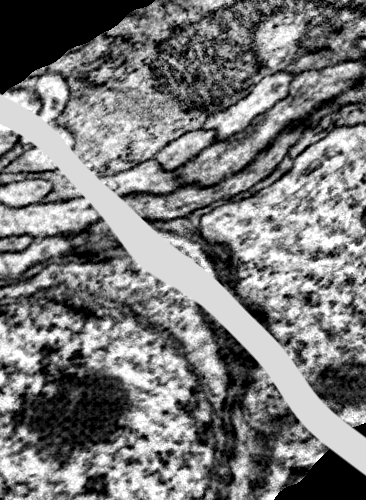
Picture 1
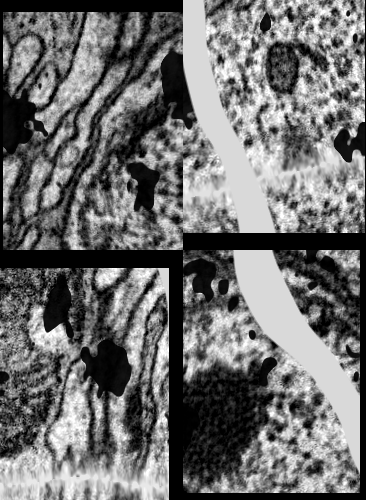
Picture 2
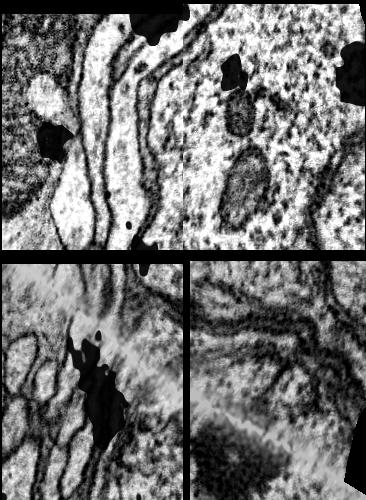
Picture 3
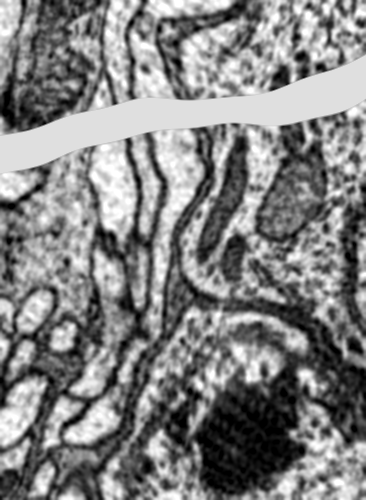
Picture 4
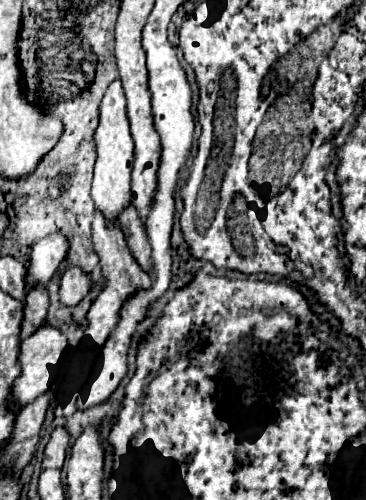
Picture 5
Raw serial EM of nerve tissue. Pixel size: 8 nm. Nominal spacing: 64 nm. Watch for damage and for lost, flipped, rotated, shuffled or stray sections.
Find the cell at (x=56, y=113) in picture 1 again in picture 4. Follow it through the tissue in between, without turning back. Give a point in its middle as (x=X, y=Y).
(x=1, y=309)

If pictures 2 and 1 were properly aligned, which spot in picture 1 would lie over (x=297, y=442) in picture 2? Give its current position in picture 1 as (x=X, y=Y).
(x=115, y=482)

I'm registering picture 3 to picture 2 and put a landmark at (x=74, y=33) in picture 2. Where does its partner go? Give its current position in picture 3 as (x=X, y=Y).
(x=63, y=321)

